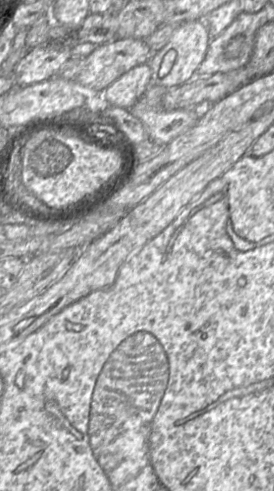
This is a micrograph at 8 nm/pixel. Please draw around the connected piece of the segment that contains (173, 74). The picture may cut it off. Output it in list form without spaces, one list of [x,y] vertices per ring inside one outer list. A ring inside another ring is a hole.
[[[203,20],[187,21],[179,25],[167,44],[153,53],[147,62],[151,69],[150,86],[159,86],[167,90],[180,86],[195,77],[195,72],[204,60],[210,36]]]

